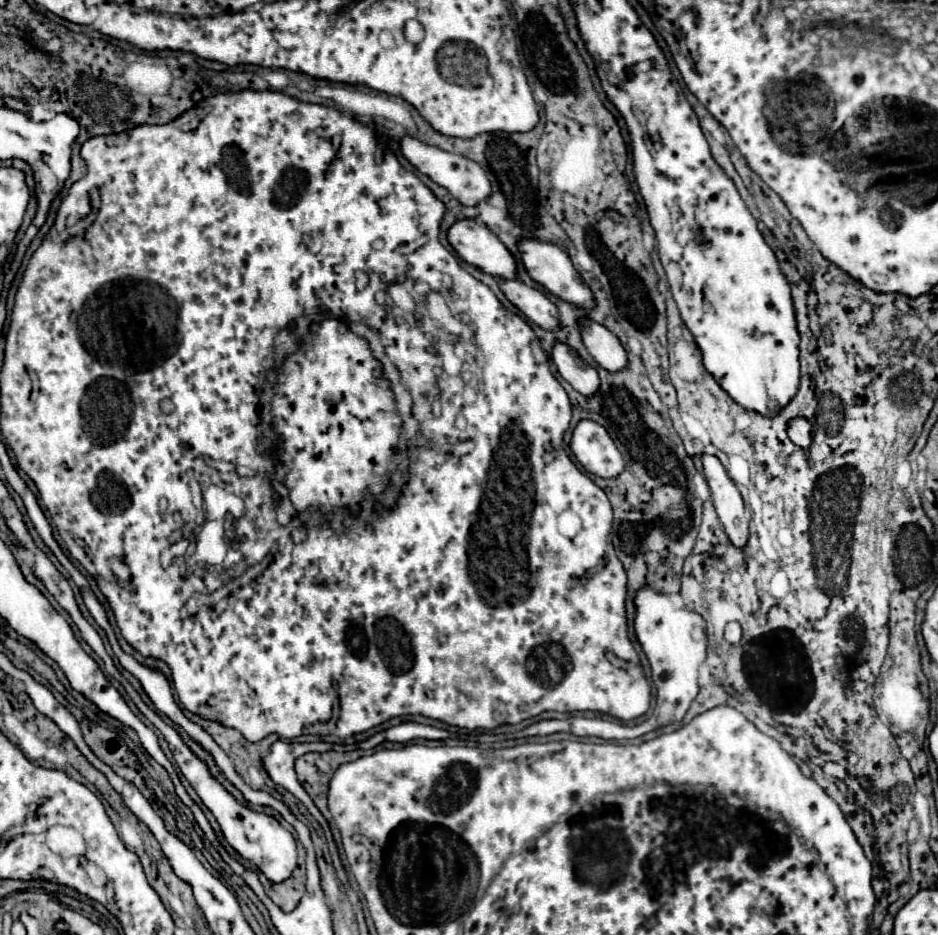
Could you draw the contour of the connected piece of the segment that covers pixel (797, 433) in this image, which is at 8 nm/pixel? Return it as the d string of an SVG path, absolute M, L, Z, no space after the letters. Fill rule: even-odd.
M803 415L787 421L787 437L801 449L809 449L815 441L815 423Z

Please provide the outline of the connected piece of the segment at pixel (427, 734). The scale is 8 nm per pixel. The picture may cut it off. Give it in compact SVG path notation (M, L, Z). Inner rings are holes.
M401 723L397 725L395 729L387 729L387 731L381 731L373 737L369 737L367 741L361 741L361 749L373 749L377 747L381 741L391 741L391 743L407 743L407 741L413 741L413 739L433 739L433 741L439 741L439 739L447 739L449 733L445 729L437 729L437 727L431 727L431 725L421 725L421 723Z

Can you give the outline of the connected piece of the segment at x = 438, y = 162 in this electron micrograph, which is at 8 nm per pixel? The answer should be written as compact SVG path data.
M405 135L401 141L399 141L399 147L401 147L401 153L403 157L415 165L423 175L427 175L431 181L435 181L437 185L445 187L457 201L461 201L463 205L477 205L481 201L485 201L489 197L489 179L485 175L485 171L471 159L465 159L463 155L455 155L455 153L449 153L449 151L443 151L439 147L433 147L433 145L427 145L411 135Z

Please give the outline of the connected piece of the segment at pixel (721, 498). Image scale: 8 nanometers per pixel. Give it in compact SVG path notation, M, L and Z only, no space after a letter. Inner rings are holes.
M701 455L703 473L713 493L713 505L719 521L735 547L743 547L749 537L749 519L735 481L727 475L723 463L715 455Z

